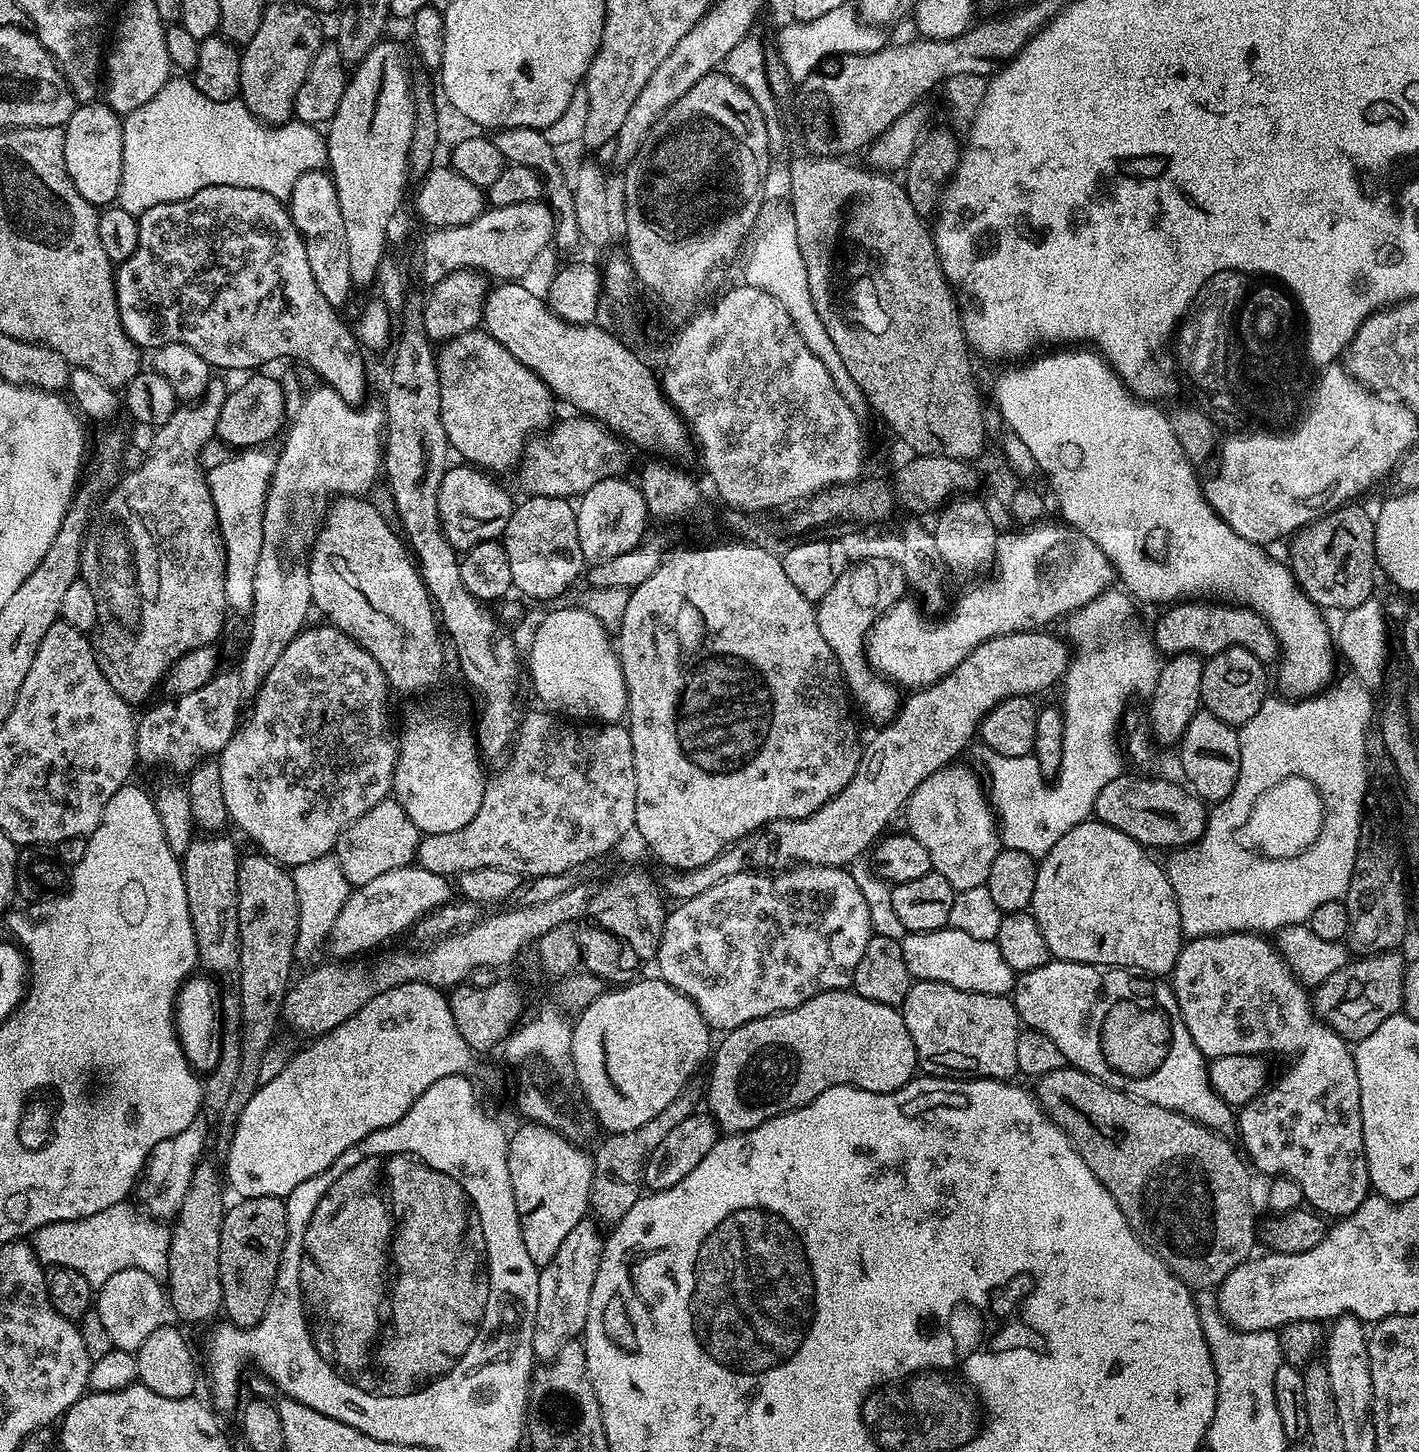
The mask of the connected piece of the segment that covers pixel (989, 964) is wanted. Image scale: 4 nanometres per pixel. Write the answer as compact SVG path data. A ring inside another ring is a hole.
M939 928L930 934L932 940L932 972L930 978L934 982L942 982L946 986L954 986L958 990L966 990L974 994L990 994L991 996L1008 996L1016 986L1018 973L1002 958L1002 950L998 950L995 940L970 938L970 934L962 934L957 928Z

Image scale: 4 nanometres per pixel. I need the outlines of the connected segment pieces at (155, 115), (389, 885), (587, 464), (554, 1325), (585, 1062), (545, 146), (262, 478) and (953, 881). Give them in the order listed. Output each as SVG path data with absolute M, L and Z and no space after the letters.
M169 78L162 86L162 90L158 90L158 94L154 94L154 98L150 98L150 102L146 102L146 106L140 106L138 110L127 113L123 117L122 123L124 126L124 149L122 150L122 186L118 197L119 207L125 208L127 212L139 214L150 210L159 204L166 202L174 202L175 200L185 200L194 194L198 194L198 190L202 190L206 186L242 186L243 188L257 188L258 190L266 190L270 194L274 194L274 198L282 201L287 201L294 190L294 184L301 178L305 171L314 171L323 169L328 158L328 145L325 137L320 136L315 127L311 124L303 124L298 119L293 119L291 122L273 126L259 120L254 113L244 104L244 101L237 98L227 100L226 102L214 102L210 98L206 98L206 94L202 94L196 89L196 85L191 79L180 78L184 80L176 80Z
M409 866L398 870L386 870L386 874L381 874L378 878L373 878L371 882L359 885L348 895L346 906L342 908L342 914L338 914L338 922L328 935L326 952L332 958L356 958L359 952L368 952L371 948L376 948L379 944L384 944L387 940L392 940L395 936L400 936L404 931L415 929L416 925L429 916L431 912L437 912L443 904L453 903L454 884L447 876L439 876L430 870L419 866Z
M572 416L562 421L559 419L540 437L525 445L518 473L527 493L578 498L598 482L623 473L624 452L618 444L619 439L591 417Z
M595 1219L580 1220L578 1226L566 1234L562 1246L558 1246L558 1254L554 1254L546 1267L539 1269L538 1310L532 1339L532 1355L537 1361L552 1360L568 1340L577 1339L584 1331L586 1314L590 1310L590 1290L594 1290L594 1278L604 1249L605 1237L602 1232L600 1236L599 1230Z
M644 979L606 990L575 1017L572 1026L576 1077L599 1127L608 1134L638 1130L638 1126L646 1126L650 1118L658 1118L670 1102L682 1095L688 1079L699 1070L704 1059L704 1063L709 1059L714 1048L713 1033L693 1000L665 980Z
M501 128L491 137L494 146L504 156L509 165L521 164L530 170L534 170L544 182L546 203L556 215L554 222L554 234L552 244L560 247L562 251L568 252L571 248L581 247L582 241L579 232L578 219L574 210L573 185L569 177L564 177L560 164L556 161L558 150L550 142L546 142L546 134L539 128Z
M261 446L237 451L228 460L206 472L208 489L218 514L220 537L226 554L226 602L233 613L251 613L254 602L254 570L258 570L258 554L262 554L262 518L268 484L276 468L277 453Z
M949 766L941 772L930 774L926 782L914 790L914 794L908 799L906 816L908 812L907 835L918 838L922 846L926 846L926 854L930 854L932 871L942 874L946 882L957 892L970 890L974 886L985 886L988 883L990 866L994 866L994 858L1002 850L998 821L993 813L992 805L986 795L985 785L968 768L956 768Z

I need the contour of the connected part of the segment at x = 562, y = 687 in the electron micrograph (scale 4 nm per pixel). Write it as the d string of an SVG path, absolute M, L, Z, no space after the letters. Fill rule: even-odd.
M585 607L560 608L548 613L536 630L532 653L526 656L526 668L532 671L532 684L544 703L541 705L547 706L553 713L580 722L589 718L596 722L619 721L628 710L628 687L624 681L624 671L620 668L619 653L610 639L611 635L603 624Z

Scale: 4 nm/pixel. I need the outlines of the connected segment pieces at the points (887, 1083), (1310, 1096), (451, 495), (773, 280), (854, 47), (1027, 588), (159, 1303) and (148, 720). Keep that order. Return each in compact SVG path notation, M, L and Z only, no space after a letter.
M842 988L818 994L814 998L810 998L810 1002L802 1002L802 1006L798 1006L794 1010L786 1010L778 1014L770 1014L766 1018L746 1022L735 1028L733 1032L723 1033L721 1040L724 1041L721 1044L719 1041L715 1045L714 1055L710 1060L712 1073L708 1076L709 1109L707 1108L707 1111L717 1125L728 1134L754 1130L759 1124L774 1118L778 1114L806 1106L811 1100L818 1098L818 1094L822 1094L834 1086L850 1086L851 1088L861 1088L867 1092L896 1092L899 1088L903 1088L909 1080L913 1079L918 1072L914 1042L910 1038L910 1030L906 1030L903 1011L899 1007L891 1008L882 1002L870 1002L870 998L862 998L862 994Z
M1259 932L1191 937L1181 947L1172 967L1172 993L1178 1002L1182 1022L1186 1022L1190 1038L1194 1038L1194 1046L1198 1046L1205 1058L1226 1054L1258 1056L1268 1052L1292 1056L1296 1052L1296 1064L1290 1065L1260 1095L1239 1109L1239 1143L1243 1155L1257 1173L1265 1172L1268 1178L1289 1176L1302 1186L1305 1201L1315 1211L1328 1218L1343 1218L1362 1206L1372 1187L1362 1138L1362 1102L1356 1058L1349 1041L1316 1015L1309 989L1300 983L1299 976L1286 963L1279 947L1268 940L1271 939Z
M452 466L444 473L442 486L438 490L438 514L440 528L452 543L452 547L467 550L478 542L503 537L506 522L510 522L514 500L508 497L506 489L492 484L491 475L485 474L475 466L460 467L464 468Z
M787 199L766 200L760 204L754 235L747 249L748 261L744 264L743 283L771 292L779 300L802 334L802 342L806 342L806 346L810 346L810 350L818 358L822 358L826 370L830 370L830 378L834 378L834 386L838 386L842 398L846 398L852 408L863 409L862 406L865 407L866 404L864 395L860 393L860 387L856 385L854 378L850 378L850 370L846 370L846 362L842 362L826 325L822 323L822 318L814 307L814 298L810 298L810 282L806 282L806 262L802 262L802 250L798 250L798 234L791 203Z
M852 6L831 10L830 14L814 18L813 21L789 23L774 41L774 47L782 62L786 62L786 70L790 70L790 78L794 82L802 82L813 75L829 58L877 52L886 44L886 39L884 40L883 34L879 32L881 29L861 19L857 9Z
M1044 522L1033 523L1033 528L1021 532L997 535L996 577L966 589L956 605L954 600L946 615L933 619L933 624L924 620L928 618L912 598L902 599L882 613L868 632L868 664L901 689L928 688L953 672L983 640L1011 632L1047 629L1051 620L1071 616L1113 587L1112 564L1086 534L1063 522L1040 523Z
M118 1270L114 1278L106 1278L94 1296L94 1309L110 1334L113 1349L118 1351L137 1352L142 1342L162 1326L164 1308L166 1312L165 1285L146 1270Z
M221 670L194 694L164 698L136 721L136 759L143 764L165 764L187 774L197 764L215 757L230 742L242 720L239 671Z

